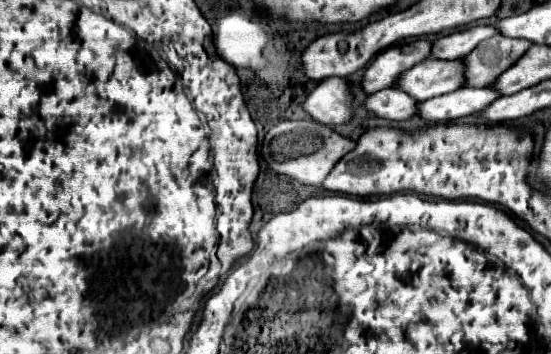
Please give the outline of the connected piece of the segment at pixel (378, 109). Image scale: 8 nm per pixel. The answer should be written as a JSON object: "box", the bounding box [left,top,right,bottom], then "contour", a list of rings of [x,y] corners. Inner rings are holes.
{"box":[362,87,416,121],"contour":[[[394,87],[368,95],[362,105],[370,115],[390,121],[406,121],[414,117],[414,107],[416,107],[414,99],[410,99],[402,91],[396,91]]]}

